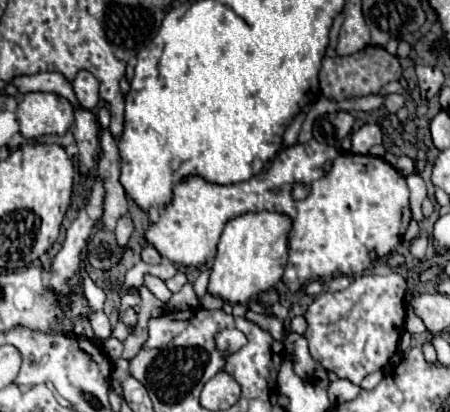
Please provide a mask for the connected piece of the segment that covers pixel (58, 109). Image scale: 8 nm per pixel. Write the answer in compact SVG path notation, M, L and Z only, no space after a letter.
M26 93L16 111L20 133L38 137L46 133L64 135L74 123L74 109L68 99L56 93Z

